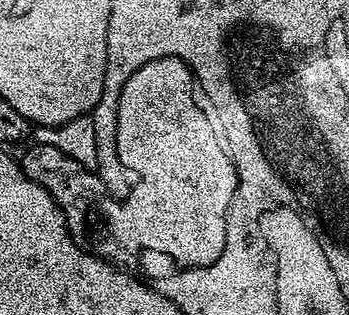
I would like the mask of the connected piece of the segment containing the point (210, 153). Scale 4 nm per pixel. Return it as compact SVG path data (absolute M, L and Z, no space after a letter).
M159 56L150 62L146 62L138 70L134 70L134 74L130 74L130 78L120 91L118 118L116 119L116 145L118 146L118 158L122 158L122 162L137 179L130 194L132 200L128 199L127 196L122 199L124 216L128 216L128 220L132 220L132 232L136 232L136 244L148 244L144 251L145 253L169 256L170 259L177 260L180 266L204 268L216 262L221 257L222 250L225 249L229 206L232 204L233 196L237 190L237 170L227 149L222 145L211 115L207 111L204 113L200 109L201 101L198 99L198 96L198 101L196 101L195 95L197 96L197 93L194 91L192 69L186 66L186 62L182 62L173 56Z

